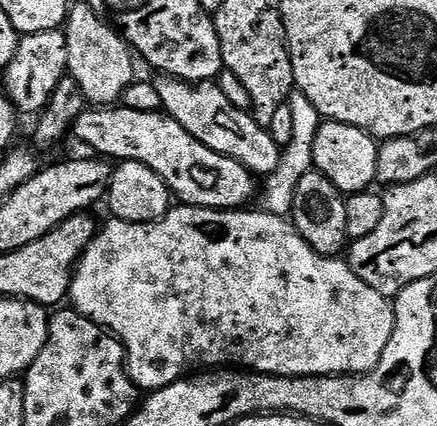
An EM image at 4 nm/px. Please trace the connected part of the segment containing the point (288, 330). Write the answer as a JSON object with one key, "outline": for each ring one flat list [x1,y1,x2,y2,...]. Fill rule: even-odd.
{"outline":[[175,206,154,224,130,224,111,218,104,228,102,225,96,231,93,242,73,269,69,300,76,312,107,329,123,344,123,351,127,353,127,372,136,388,158,390,200,370,219,370,224,366,262,372,264,376,350,376,372,372,377,362,381,362,381,354,385,354,385,346,389,346,389,338,393,338,395,310,392,301,377,294,373,286,365,286,365,282,353,274,346,259,317,254,317,250,301,238,290,219,262,210,247,211,251,210]]}

